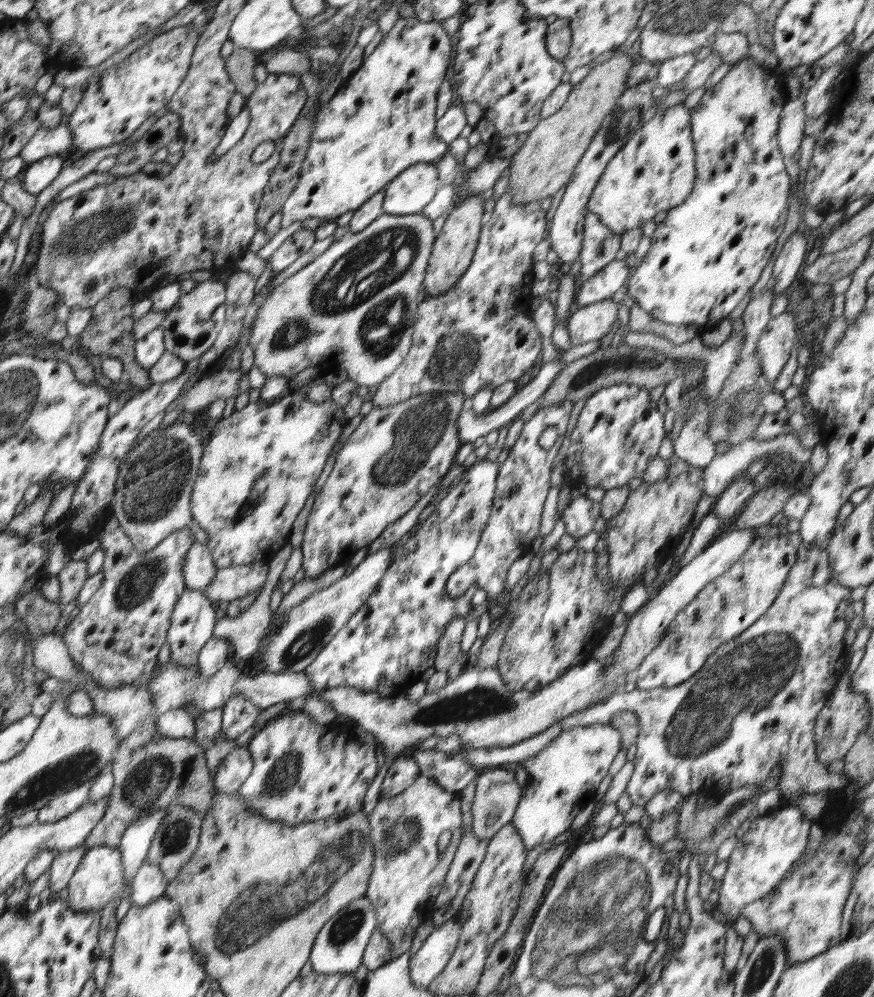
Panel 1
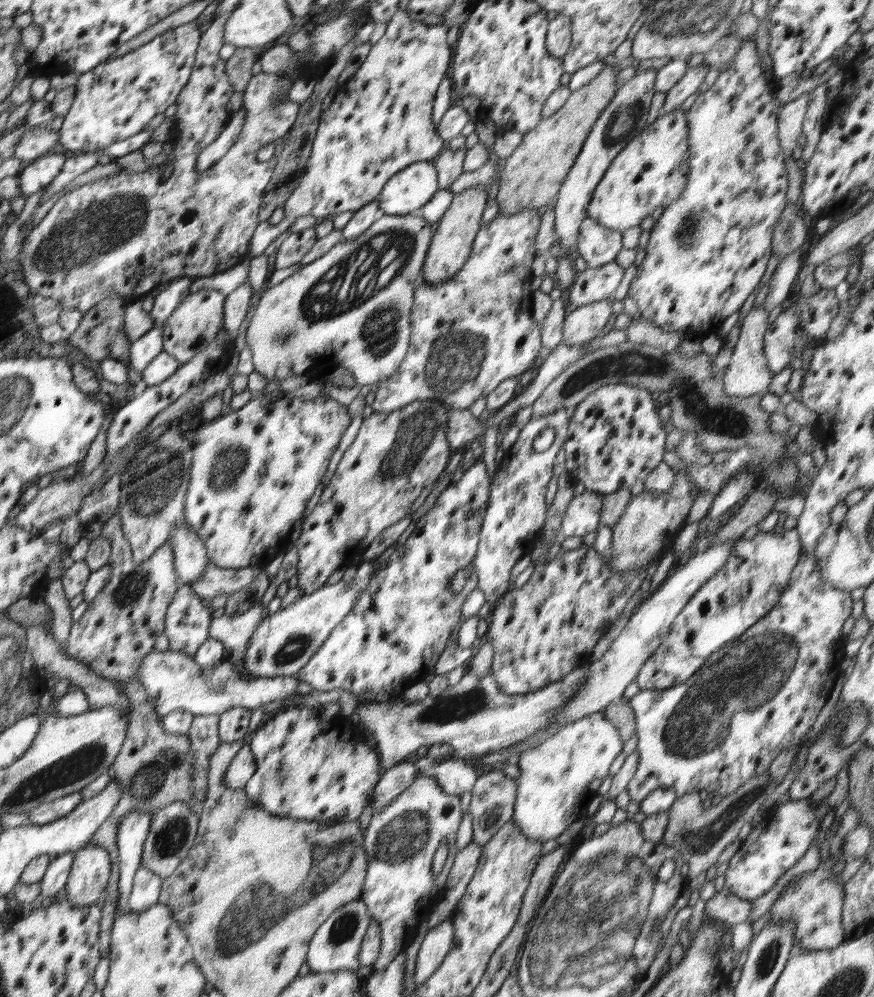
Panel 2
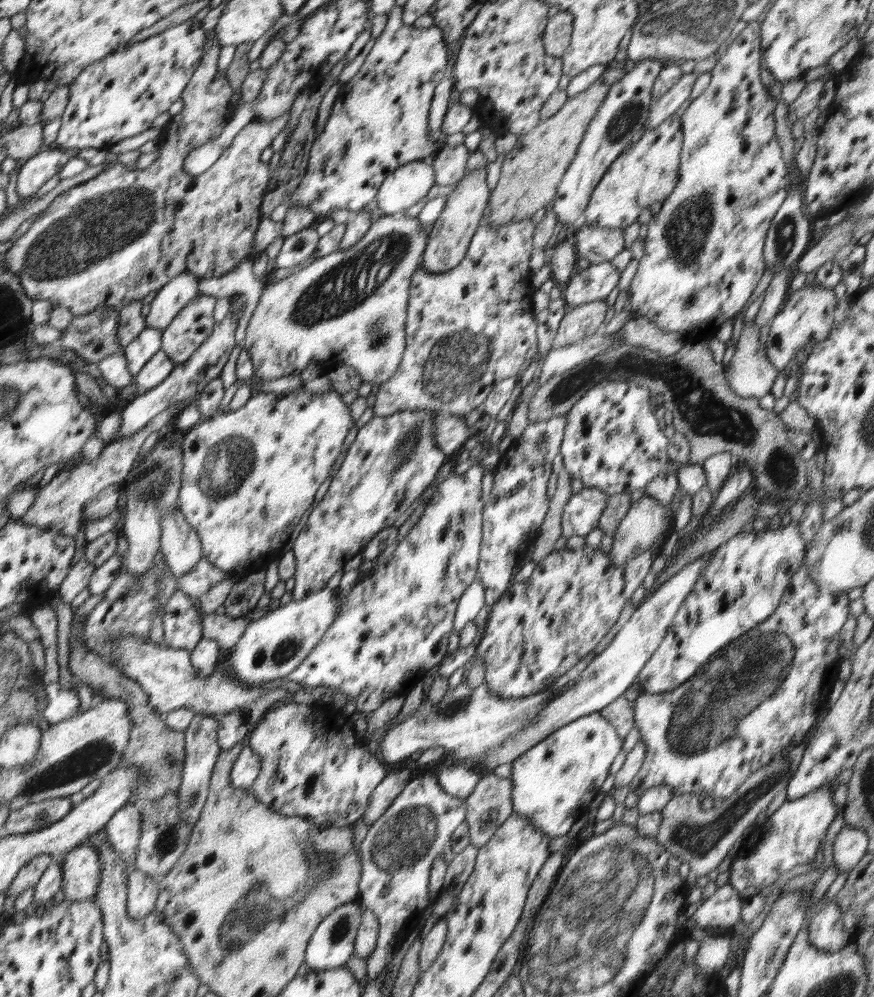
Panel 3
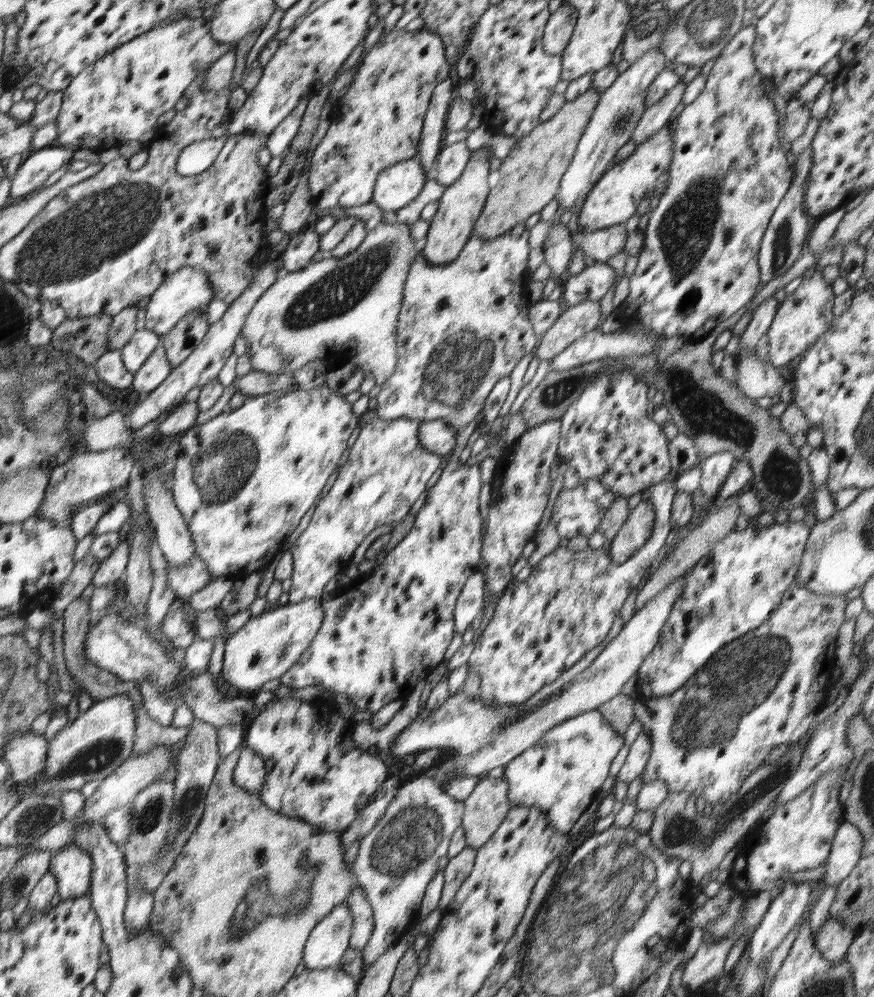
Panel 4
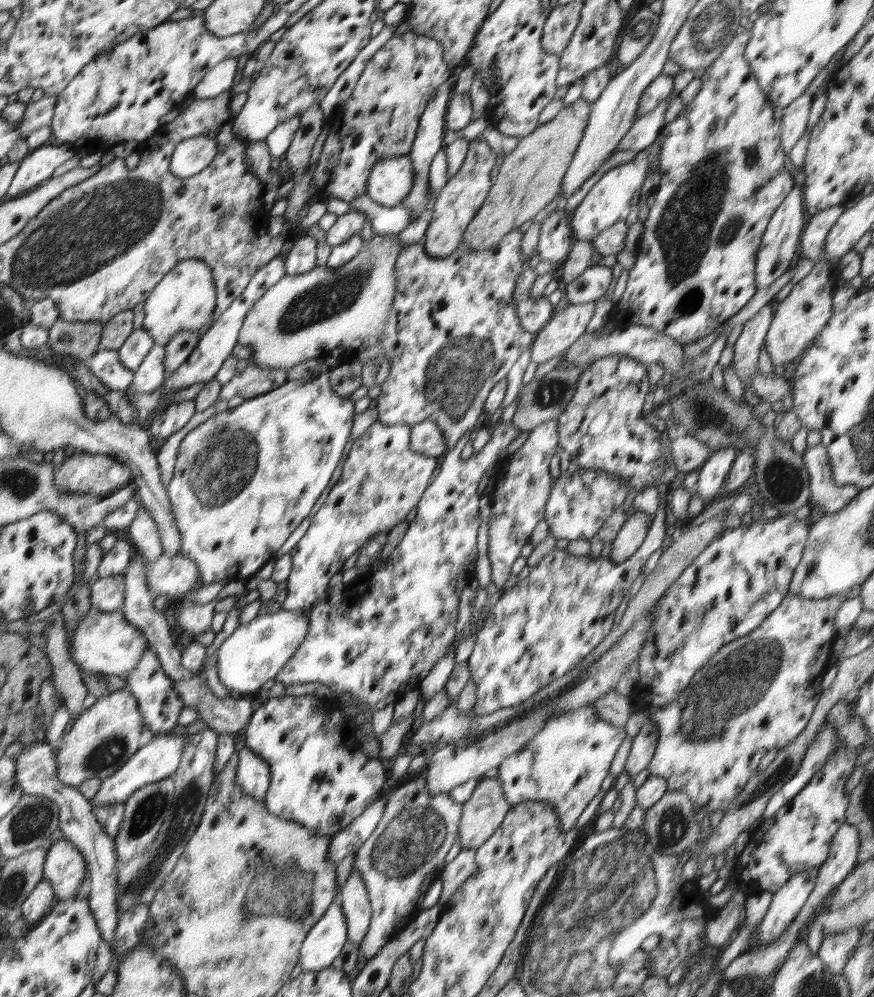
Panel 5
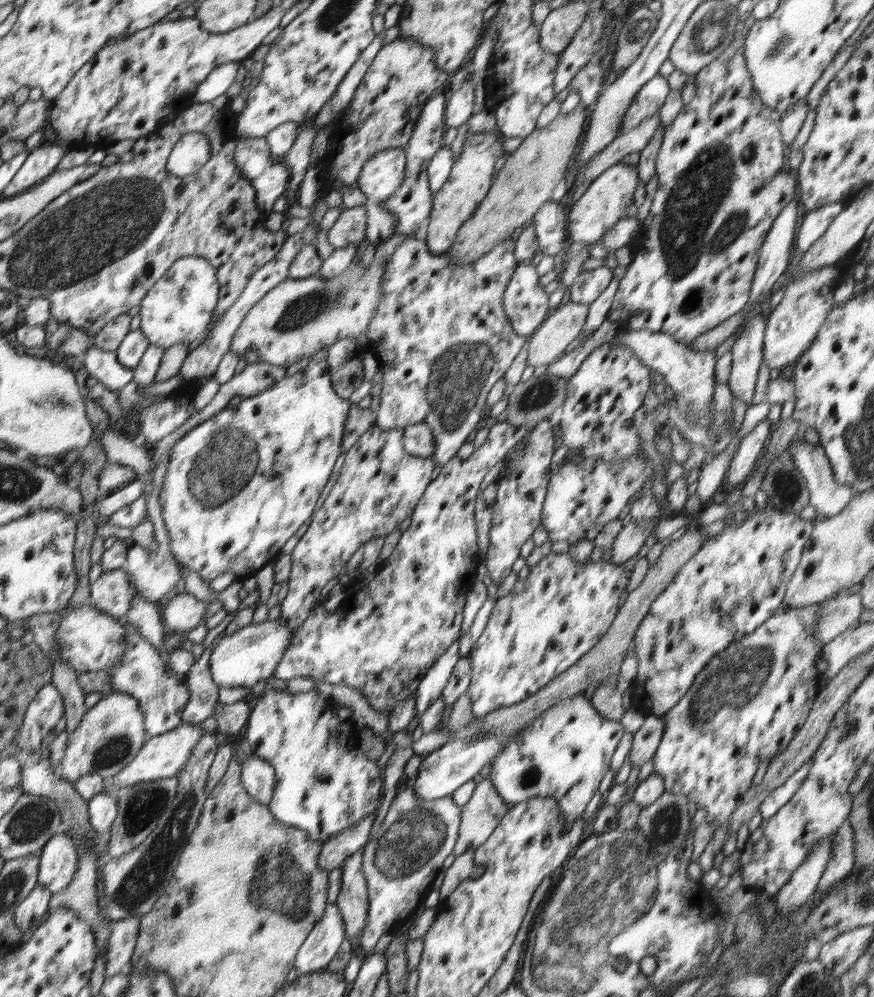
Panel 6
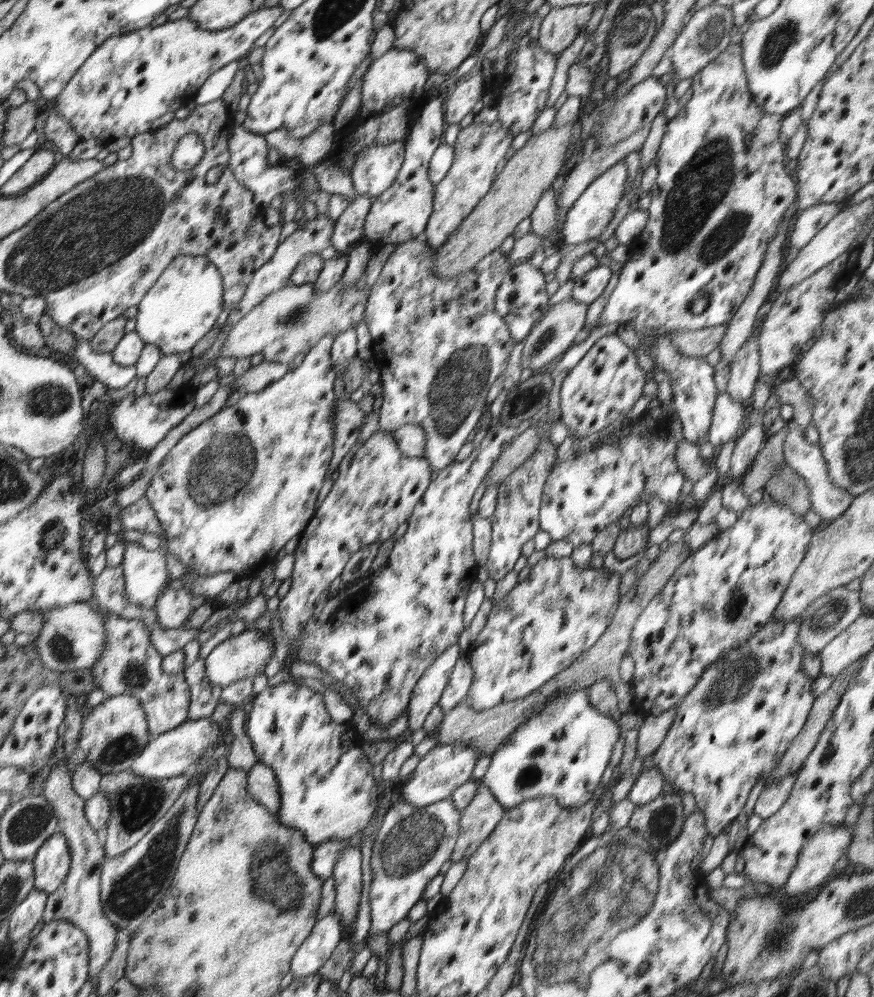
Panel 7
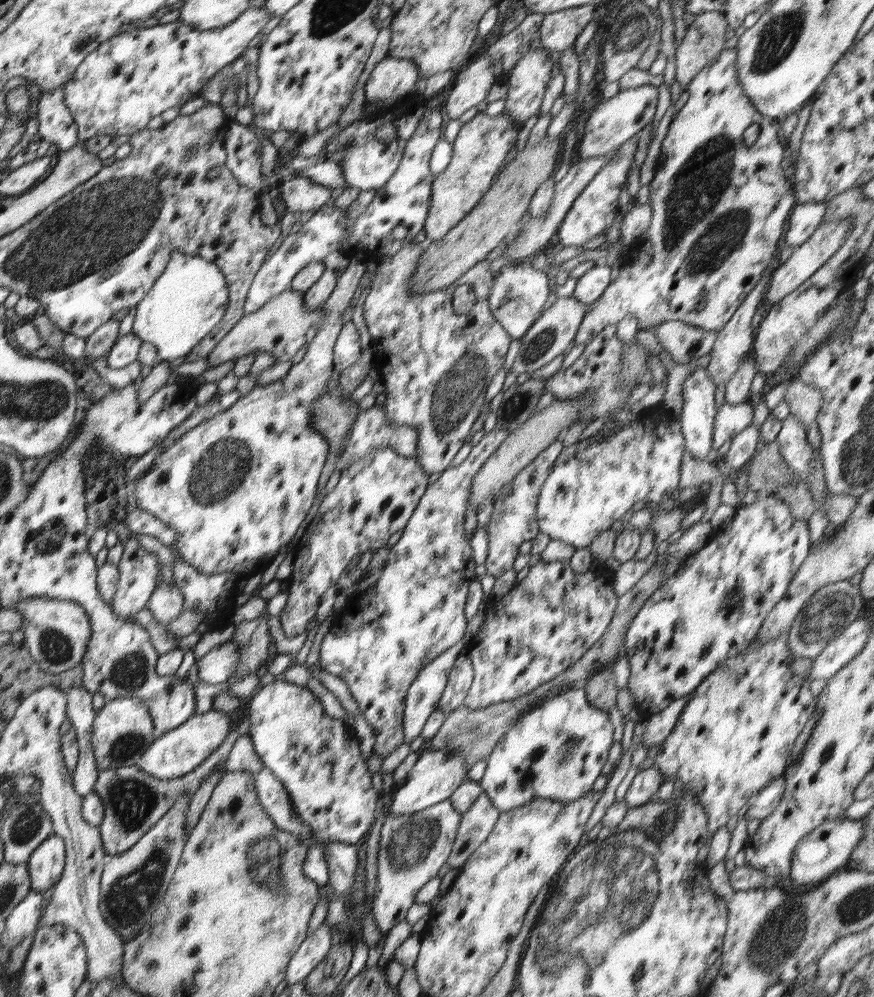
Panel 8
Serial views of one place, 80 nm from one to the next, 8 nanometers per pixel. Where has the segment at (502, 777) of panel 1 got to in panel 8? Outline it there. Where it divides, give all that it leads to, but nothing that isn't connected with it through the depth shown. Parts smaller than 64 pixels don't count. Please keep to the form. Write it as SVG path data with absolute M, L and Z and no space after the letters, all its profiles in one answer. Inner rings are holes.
M482 792L482 795L474 802L474 805L462 814L447 862L451 869L461 868L466 863L466 860L476 848L479 848L480 844L486 840L488 834L492 832L500 813L492 805L488 795Z

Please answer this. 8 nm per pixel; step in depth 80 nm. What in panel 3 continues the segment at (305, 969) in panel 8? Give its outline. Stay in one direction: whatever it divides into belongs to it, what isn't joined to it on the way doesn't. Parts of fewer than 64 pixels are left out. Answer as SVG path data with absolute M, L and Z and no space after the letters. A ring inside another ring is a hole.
M357 900L335 908L318 924L308 941L304 962L314 971L344 967L354 950L354 943L361 923L362 906Z

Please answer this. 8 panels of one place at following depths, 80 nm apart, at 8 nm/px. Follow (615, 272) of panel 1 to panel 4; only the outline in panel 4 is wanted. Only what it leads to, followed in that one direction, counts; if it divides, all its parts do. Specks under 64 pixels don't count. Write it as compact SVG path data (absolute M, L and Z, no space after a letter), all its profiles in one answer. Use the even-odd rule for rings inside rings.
M595 262L582 273L561 282L565 307L574 307L587 301L600 301L616 282L614 268L606 262Z

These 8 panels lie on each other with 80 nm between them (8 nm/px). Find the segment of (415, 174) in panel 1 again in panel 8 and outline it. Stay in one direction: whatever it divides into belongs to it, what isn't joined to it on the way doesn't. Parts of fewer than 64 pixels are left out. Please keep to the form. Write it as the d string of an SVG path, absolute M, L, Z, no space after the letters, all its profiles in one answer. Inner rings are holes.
M374 138L361 146L349 147L340 162L348 187L361 191L382 188L400 164L407 142Z

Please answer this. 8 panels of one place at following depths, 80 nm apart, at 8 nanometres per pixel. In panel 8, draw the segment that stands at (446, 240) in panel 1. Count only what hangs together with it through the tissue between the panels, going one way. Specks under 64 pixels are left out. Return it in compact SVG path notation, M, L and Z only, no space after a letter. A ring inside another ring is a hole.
M478 112L474 118L461 125L454 142L451 142L452 158L431 186L431 205L423 228L427 242L442 240L490 190L516 151L516 138L521 128L504 112L495 117Z

